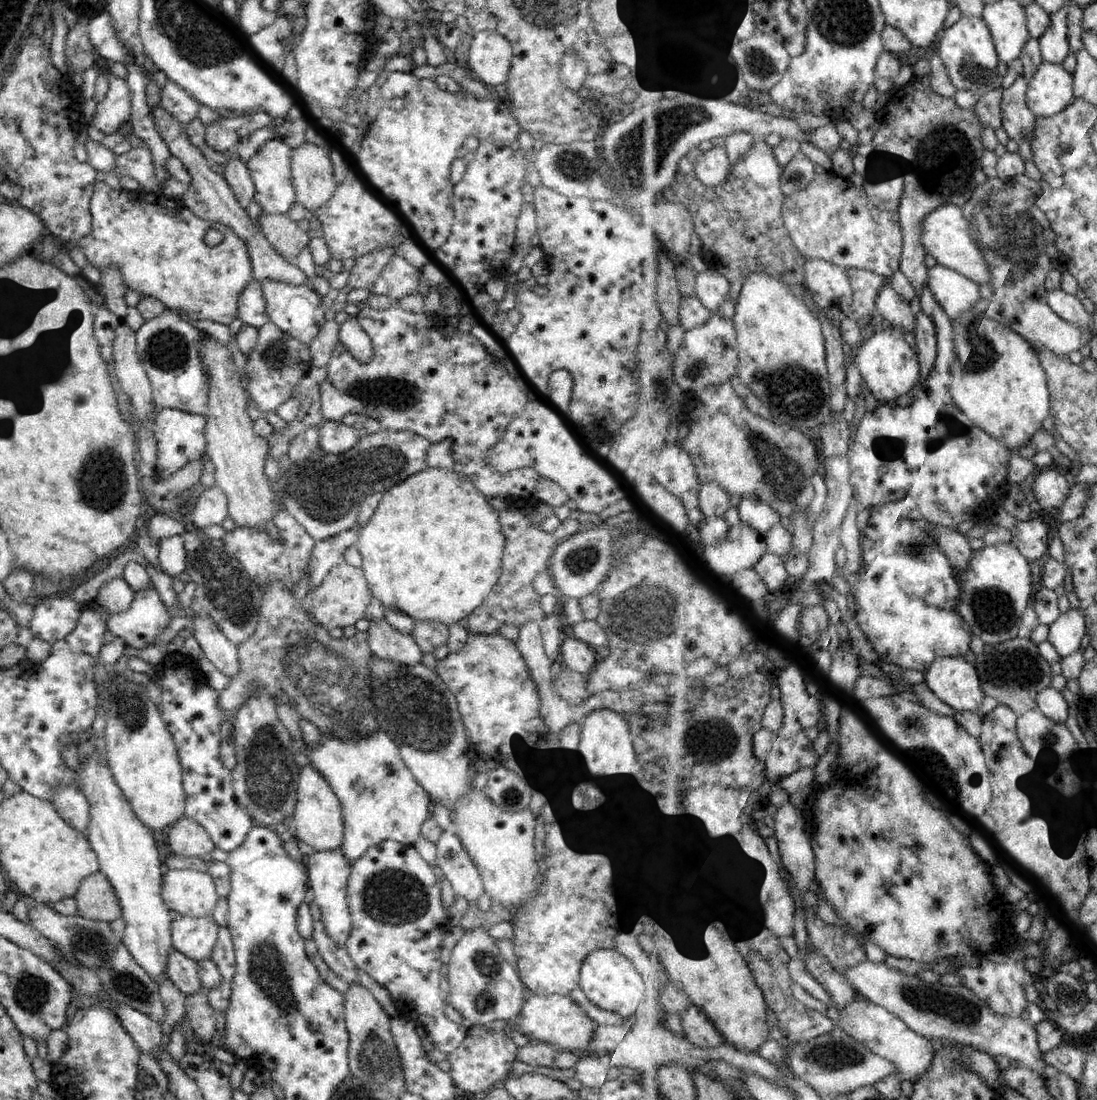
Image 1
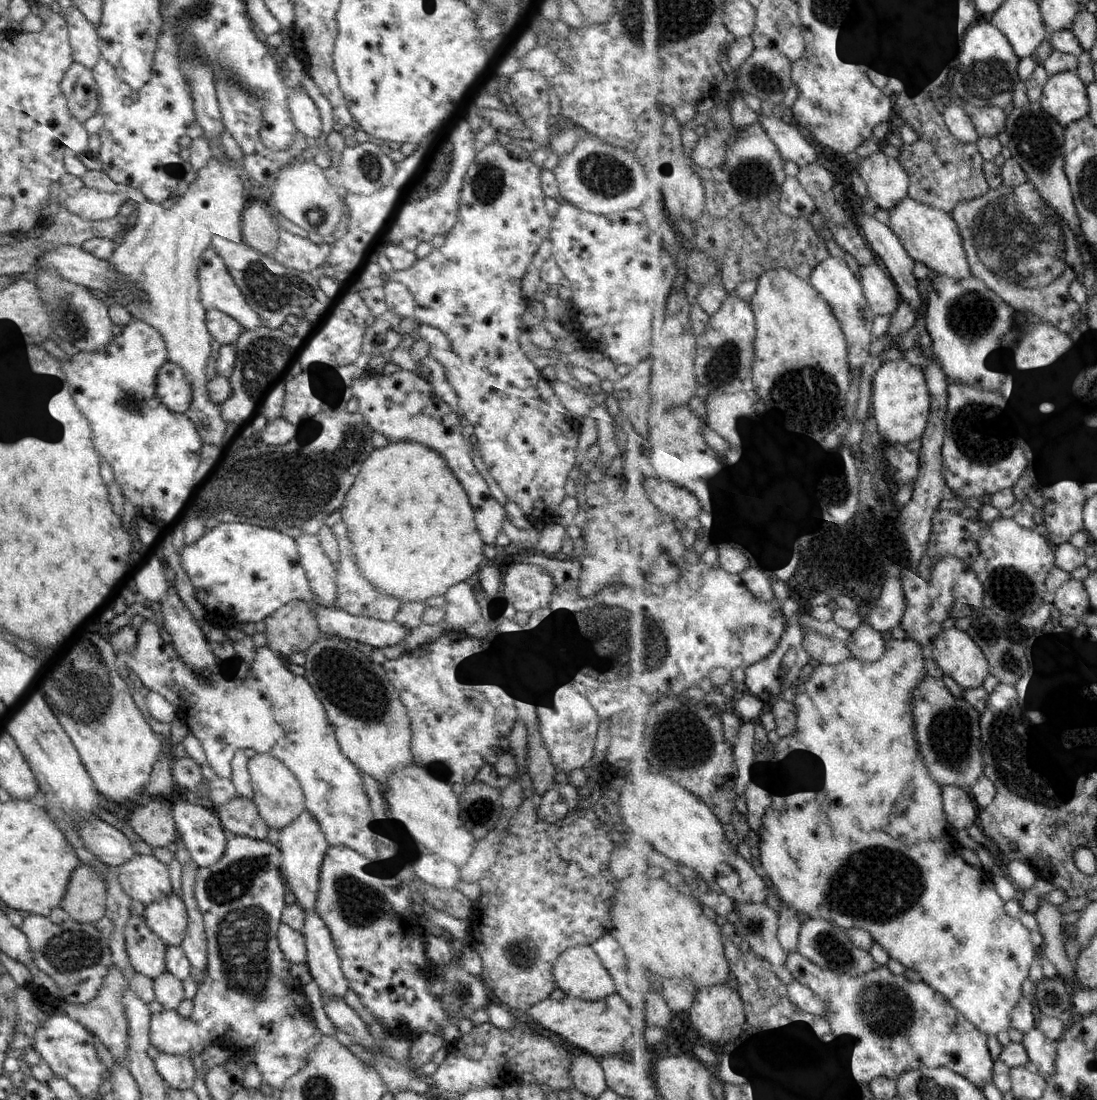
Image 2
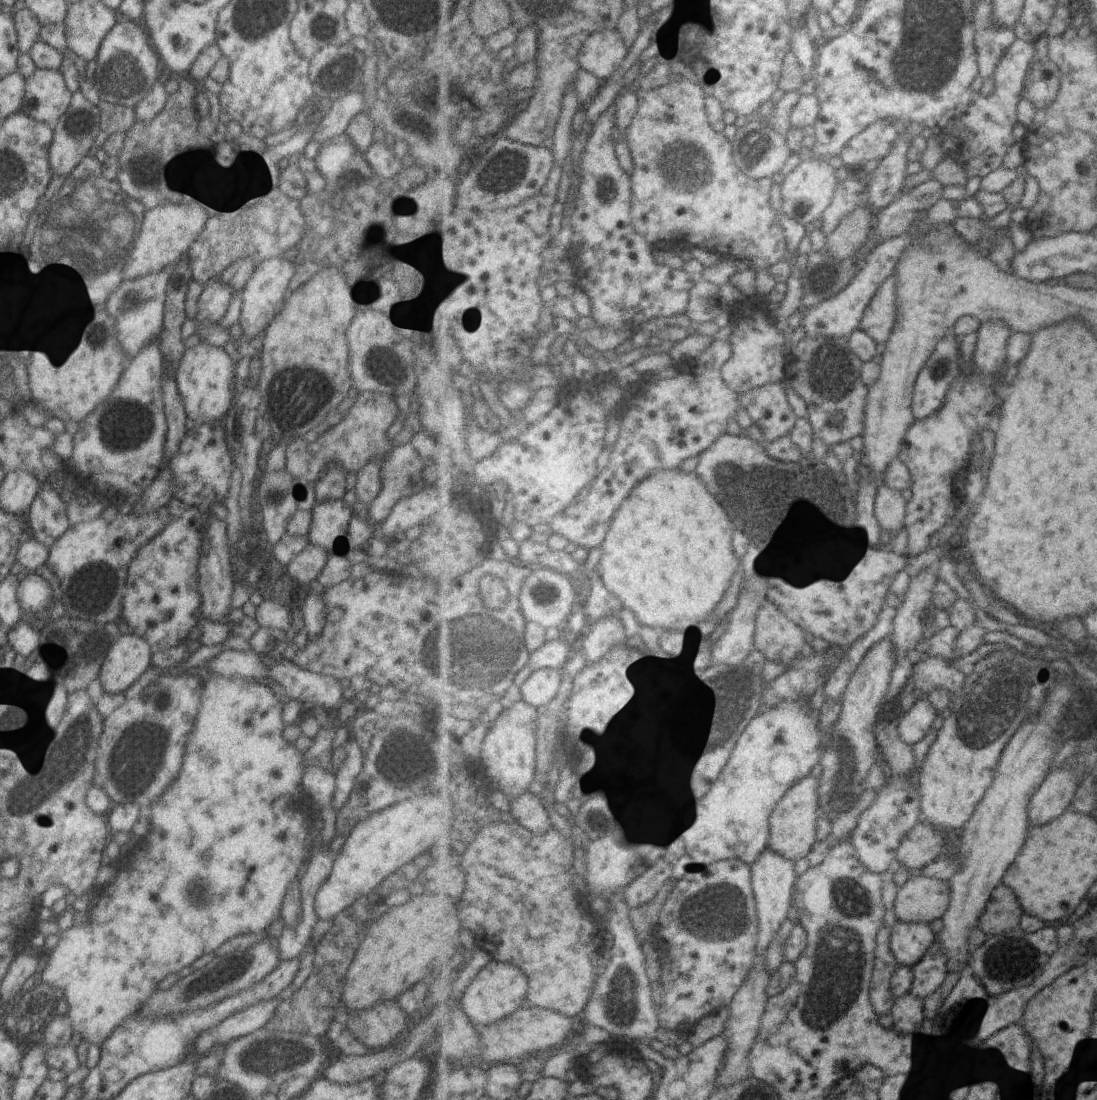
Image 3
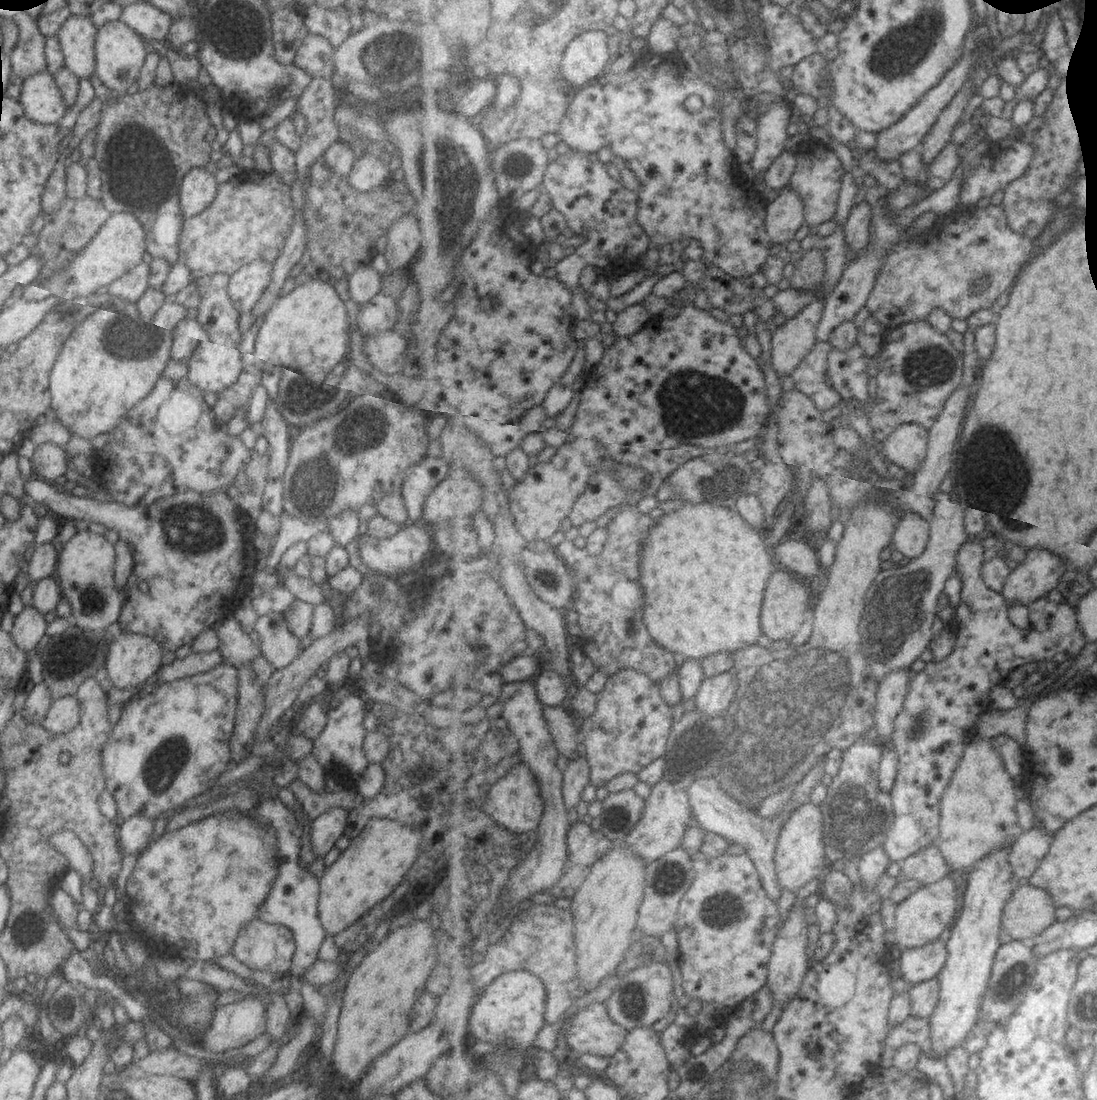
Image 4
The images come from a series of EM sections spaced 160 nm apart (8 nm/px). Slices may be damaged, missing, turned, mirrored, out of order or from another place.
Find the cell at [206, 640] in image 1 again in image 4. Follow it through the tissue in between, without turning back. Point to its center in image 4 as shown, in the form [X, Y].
[892, 692]

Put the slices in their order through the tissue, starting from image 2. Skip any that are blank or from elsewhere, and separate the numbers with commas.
2, 3, 1, 4

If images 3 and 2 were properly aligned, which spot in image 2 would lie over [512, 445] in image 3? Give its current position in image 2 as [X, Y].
[563, 432]

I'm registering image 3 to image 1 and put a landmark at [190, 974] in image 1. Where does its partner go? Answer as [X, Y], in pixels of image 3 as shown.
[914, 987]

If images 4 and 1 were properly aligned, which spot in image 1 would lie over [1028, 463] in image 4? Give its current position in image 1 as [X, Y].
[66, 449]

